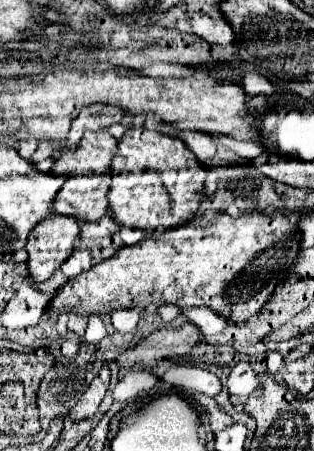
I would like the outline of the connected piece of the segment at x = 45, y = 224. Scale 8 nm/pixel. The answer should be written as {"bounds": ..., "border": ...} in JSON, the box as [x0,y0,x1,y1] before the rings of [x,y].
{"bounds":[25,214,79,284],"border":[[[51,214],[43,218],[29,234],[25,250],[29,252],[27,268],[35,284],[45,282],[71,256],[79,226],[73,216]]]}

